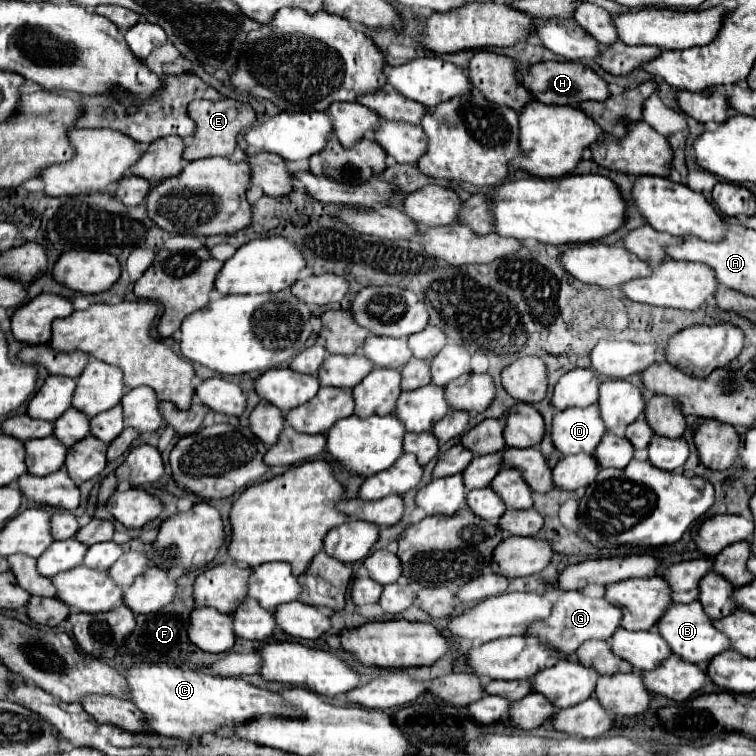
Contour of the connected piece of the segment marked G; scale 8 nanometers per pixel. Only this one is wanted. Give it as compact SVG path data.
M565 591L557 597L557 607L553 609L553 615L541 623L541 627L533 627L529 631L531 635L537 635L539 639L549 639L553 647L561 647L561 651L569 651L569 659L575 657L575 649L587 641L587 639L611 639L613 633L621 627L623 611L615 605L611 605L607 599L587 597L581 591Z

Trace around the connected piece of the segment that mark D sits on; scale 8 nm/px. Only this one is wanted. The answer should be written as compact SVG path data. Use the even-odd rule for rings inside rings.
M599 405L569 407L557 411L551 425L553 445L563 453L593 453L607 433L605 423L599 415Z

